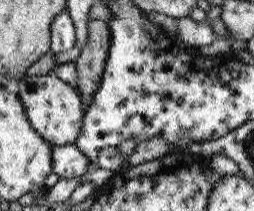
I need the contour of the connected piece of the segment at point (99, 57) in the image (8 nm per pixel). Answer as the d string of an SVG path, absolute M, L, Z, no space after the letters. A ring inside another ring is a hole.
M96 18L88 23L88 36L81 53L74 60L78 73L76 90L86 107L100 88L110 46L110 29L106 20Z

